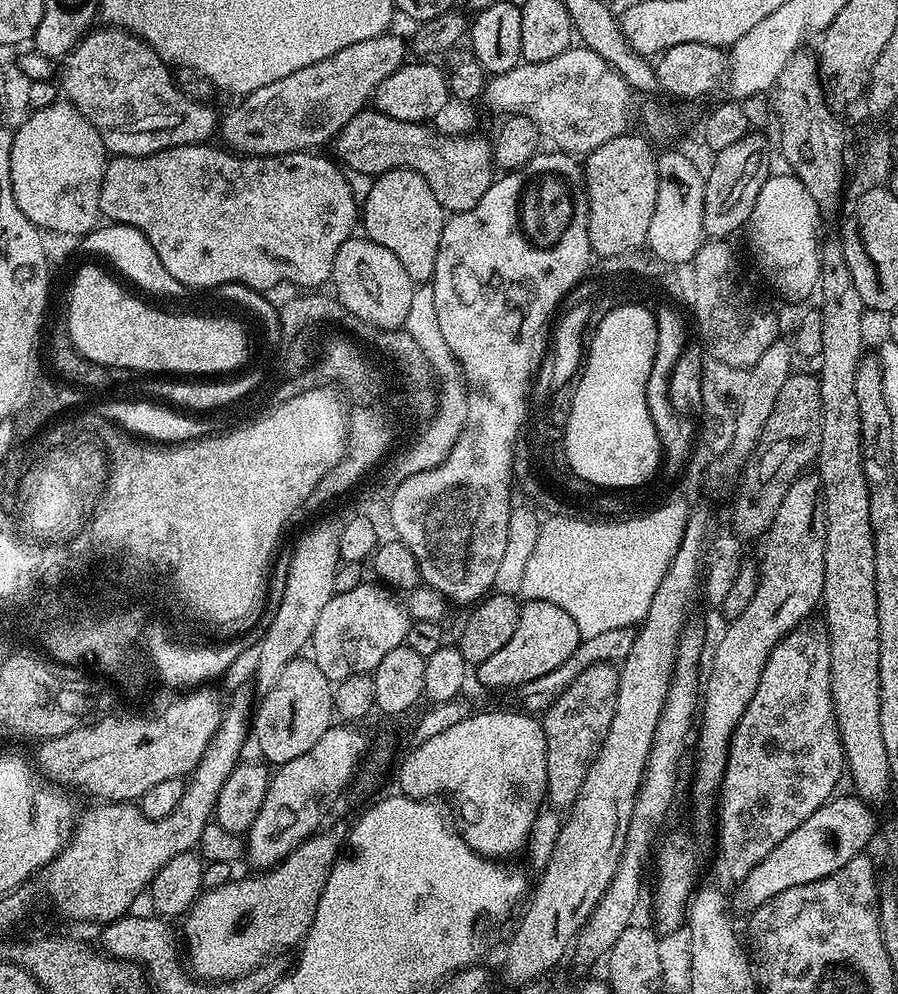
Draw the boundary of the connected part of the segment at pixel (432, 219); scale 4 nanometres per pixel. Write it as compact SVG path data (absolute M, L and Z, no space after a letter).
M395 168L375 177L372 189L362 200L363 235L393 252L414 282L432 279L445 219L444 208L434 198L430 182L413 168Z

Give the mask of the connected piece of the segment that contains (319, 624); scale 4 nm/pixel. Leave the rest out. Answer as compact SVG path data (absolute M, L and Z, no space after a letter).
M361 582L345 592L337 592L326 602L326 607L322 609L322 614L318 614L318 620L314 622L312 639L310 641L310 658L326 674L330 681L350 678L354 674L370 674L394 650L399 644L404 643L408 633L410 617L406 611L405 605L395 600L397 597L385 585L379 582Z

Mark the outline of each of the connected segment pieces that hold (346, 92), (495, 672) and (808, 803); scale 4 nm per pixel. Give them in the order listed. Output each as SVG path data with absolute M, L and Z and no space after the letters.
M395 31L383 32L381 36L366 38L366 42L354 42L354 46L346 46L346 50L338 50L330 58L322 58L322 62L314 62L314 66L302 66L302 70L294 70L294 74L286 74L286 78L278 78L278 82L270 82L239 101L237 108L223 113L218 124L218 136L225 149L242 156L281 156L291 152L306 152L319 149L319 144L335 141L336 135L347 126L354 114L363 112L366 105L375 97L376 88L390 74L404 67L406 57L406 40L395 36Z
M530 600L521 603L518 626L510 642L506 642L506 646L502 646L502 650L497 650L491 658L486 658L486 662L475 665L474 676L488 688L519 689L520 685L534 682L534 678L542 678L542 674L550 674L550 670L562 666L562 662L574 654L581 639L574 618L570 618L566 610L554 606L554 602Z
M805 622L793 632L787 632L774 650L770 650L762 678L758 678L758 690L754 690L750 706L746 706L738 726L732 731L724 781L720 783L718 793L718 812L720 808L720 860L736 882L743 882L750 870L754 870L790 830L798 830L814 810L832 799L840 775L843 777L846 772L844 748L836 725L836 707L832 705L828 629L823 623L812 623Z

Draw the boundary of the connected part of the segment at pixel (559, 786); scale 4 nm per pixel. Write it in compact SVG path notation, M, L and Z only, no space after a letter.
M615 665L587 667L542 714L540 721L546 740L546 800L562 812L577 800L593 758L606 738L617 705L618 678Z

